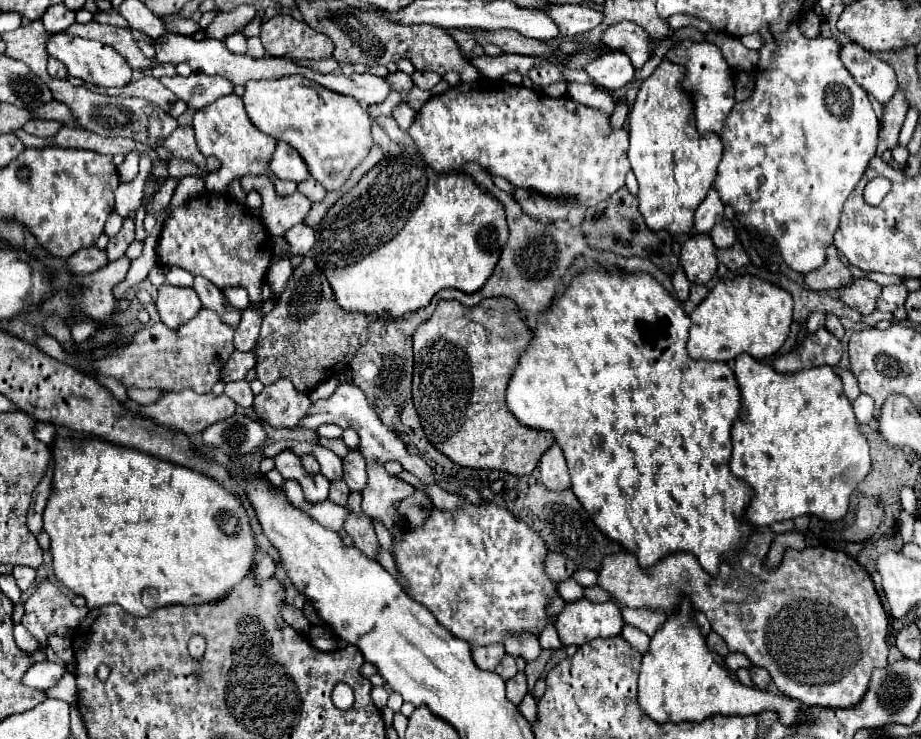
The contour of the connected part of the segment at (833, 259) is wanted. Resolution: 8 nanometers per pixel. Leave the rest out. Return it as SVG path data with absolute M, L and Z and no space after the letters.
M831 243L827 247L827 261L825 265L819 269L819 271L811 271L805 275L805 283L815 289L815 291L821 291L821 289L843 289L843 287L849 287L851 285L851 271L847 265L843 265L837 257L837 249L835 245Z

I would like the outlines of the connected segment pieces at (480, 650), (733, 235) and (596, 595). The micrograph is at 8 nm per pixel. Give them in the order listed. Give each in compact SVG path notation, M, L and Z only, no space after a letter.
M485 645L485 647L473 647L471 649L473 661L479 669L483 671L495 671L495 667L499 665L499 659L503 659L505 649L503 645Z
M723 219L713 227L713 231L709 235L711 235L711 239L713 239L717 249L727 249L737 241L739 231L737 231L737 225L733 225L731 221Z
M591 587L591 589L585 589L585 599L593 603L603 603L603 601L611 601L611 595L607 595L607 591L603 591L601 587Z

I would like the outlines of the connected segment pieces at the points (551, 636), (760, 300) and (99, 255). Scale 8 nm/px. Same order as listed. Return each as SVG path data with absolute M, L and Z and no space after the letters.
M549 623L549 625L545 627L545 631L541 633L539 643L541 643L541 649L551 649L551 651L563 647L563 643L561 643L561 639L557 637L557 631L555 631L555 627L553 627L551 623Z
M743 275L735 279L719 281L709 295L691 311L691 329L687 339L687 353L691 359L733 361L739 353L749 353L755 359L775 355L793 323L793 299L791 295L759 277Z
M89 247L89 249L83 249L83 251L77 251L75 255L71 255L67 259L67 269L71 273L77 273L77 275L83 275L83 273L93 273L101 267L107 265L107 259L105 259L105 253L97 247Z

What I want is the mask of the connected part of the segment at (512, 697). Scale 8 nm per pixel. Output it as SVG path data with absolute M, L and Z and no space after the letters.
M517 673L511 681L507 681L507 699L513 705L519 705L521 699L527 695L527 681L523 673Z

